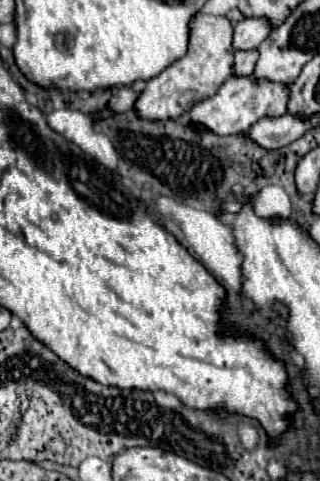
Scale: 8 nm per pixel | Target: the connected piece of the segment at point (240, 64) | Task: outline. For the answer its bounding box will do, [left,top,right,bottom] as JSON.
[232,50,258,76]

